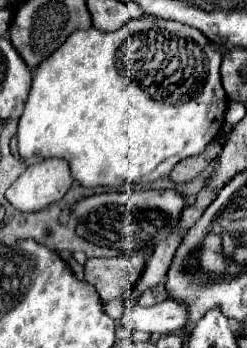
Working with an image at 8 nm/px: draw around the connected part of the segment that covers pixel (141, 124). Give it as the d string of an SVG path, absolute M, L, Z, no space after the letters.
M145 16L141 20L129 20L123 28L115 32L99 32L95 28L73 32L69 40L41 64L33 72L33 84L29 90L29 98L25 102L25 110L19 118L19 128L17 128L17 146L19 146L19 156L21 158L63 158L71 166L73 178L85 186L85 188L99 188L99 186L109 186L109 188L121 188L125 182L153 182L159 178L167 178L169 172L185 158L197 156L205 150L205 146L217 138L217 134L223 128L225 122L225 110L227 110L227 96L225 90L221 88L221 76L219 76L219 66L221 66L221 50L217 44L213 44L203 32L171 22L171 20L159 20L155 16Z

